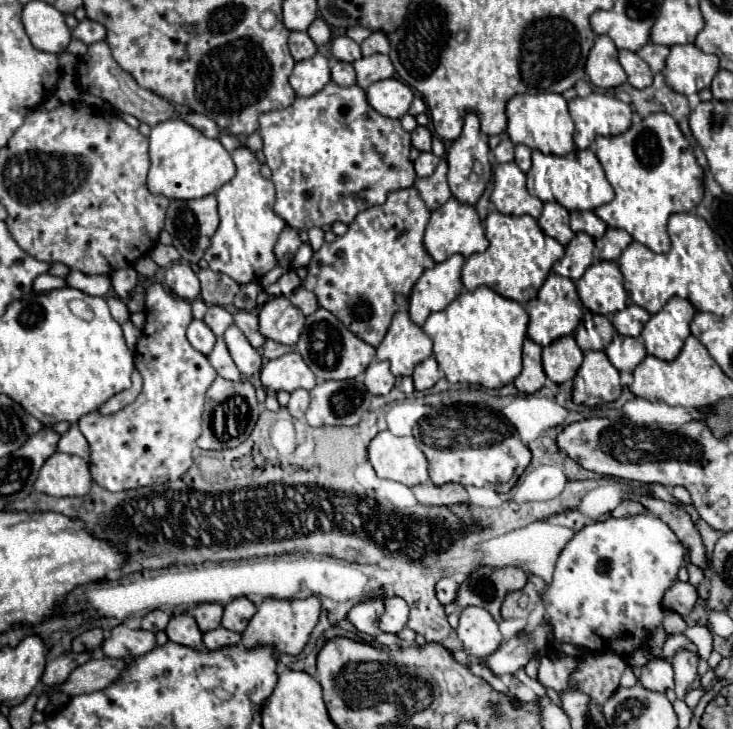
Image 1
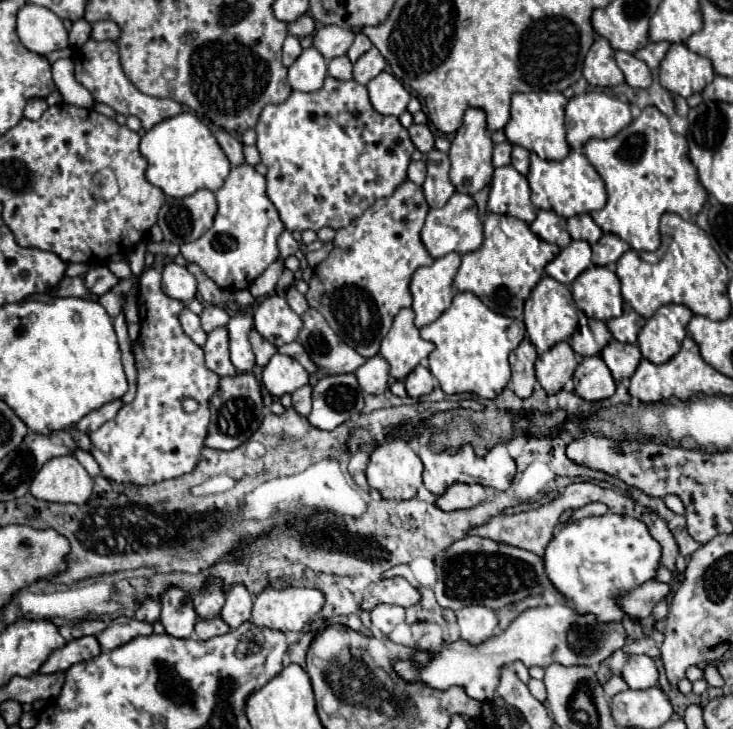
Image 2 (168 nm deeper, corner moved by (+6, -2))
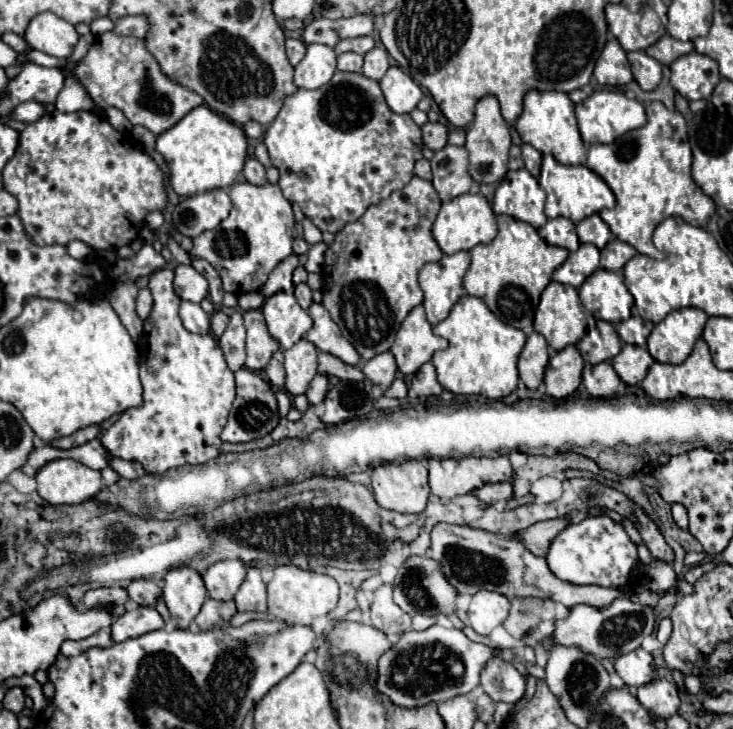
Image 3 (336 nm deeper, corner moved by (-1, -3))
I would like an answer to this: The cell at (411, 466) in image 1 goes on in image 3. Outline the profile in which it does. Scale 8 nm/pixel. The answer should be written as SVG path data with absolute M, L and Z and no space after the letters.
M420 460L380 464L372 470L372 488L382 508L418 514L428 502L428 468Z

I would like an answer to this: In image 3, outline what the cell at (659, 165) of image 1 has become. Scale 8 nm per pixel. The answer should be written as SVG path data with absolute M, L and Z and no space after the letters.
M650 102L646 116L646 126L626 132L626 136L620 136L612 144L592 144L586 166L602 176L616 196L616 206L600 212L612 234L634 246L640 254L660 258L660 252L652 244L652 234L664 218L680 216L688 224L704 228L716 204L692 178L692 152L684 116L678 110L668 110L662 102Z

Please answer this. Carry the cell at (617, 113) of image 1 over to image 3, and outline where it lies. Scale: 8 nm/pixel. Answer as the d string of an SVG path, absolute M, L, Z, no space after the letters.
M596 90L584 102L576 104L576 120L578 120L578 130L584 144L596 144L596 142L612 144L622 134L642 128L642 124L646 124L646 114L644 114L644 106L636 100L626 98L623 90L622 92Z

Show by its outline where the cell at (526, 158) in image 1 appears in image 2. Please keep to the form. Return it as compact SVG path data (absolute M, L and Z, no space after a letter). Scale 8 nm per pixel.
M515 145L515 147L513 147L513 153L511 153L511 165L513 165L521 175L527 175L527 171L529 171L529 151L527 151L525 147Z

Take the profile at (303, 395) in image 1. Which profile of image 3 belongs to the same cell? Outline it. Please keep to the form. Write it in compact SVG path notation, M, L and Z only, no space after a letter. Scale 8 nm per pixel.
M316 374L314 380L310 382L308 390L306 390L306 398L308 398L310 406L318 406L324 400L326 388L328 388L328 378L322 376L322 374Z

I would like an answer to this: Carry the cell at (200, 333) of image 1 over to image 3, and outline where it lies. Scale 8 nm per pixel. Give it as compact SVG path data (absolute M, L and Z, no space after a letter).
M182 302L180 304L180 318L186 330L194 334L210 334L210 316L200 308L200 304L194 302Z

